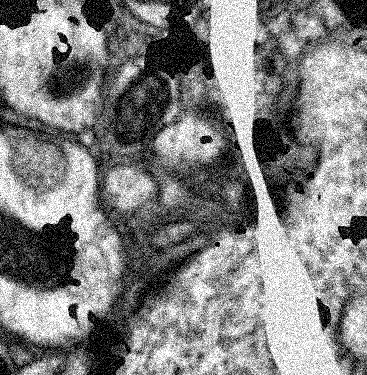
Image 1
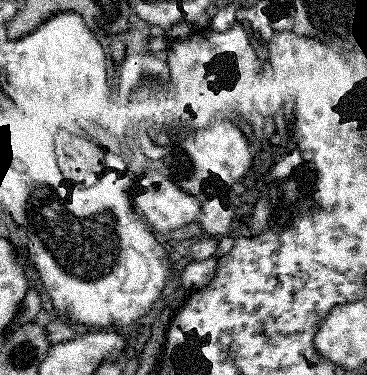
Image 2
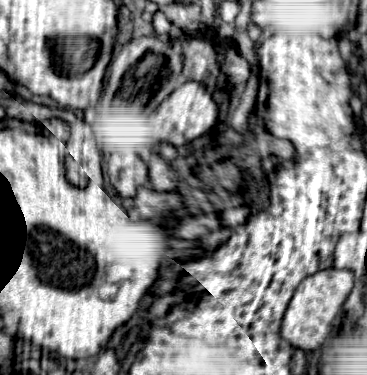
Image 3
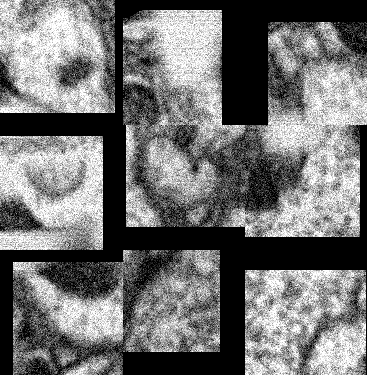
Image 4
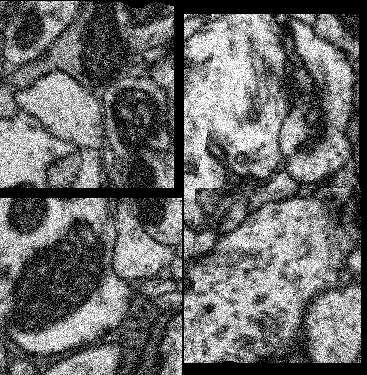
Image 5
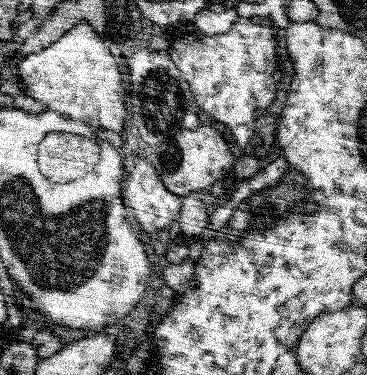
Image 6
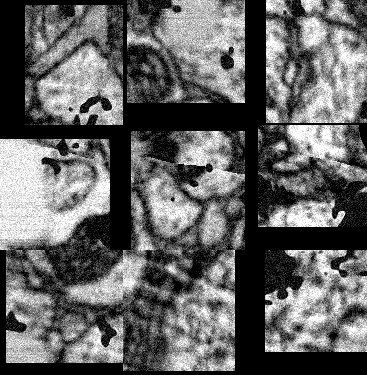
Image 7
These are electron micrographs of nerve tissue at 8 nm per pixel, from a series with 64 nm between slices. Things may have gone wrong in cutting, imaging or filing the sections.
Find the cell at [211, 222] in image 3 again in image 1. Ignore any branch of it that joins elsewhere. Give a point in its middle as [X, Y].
[167, 237]

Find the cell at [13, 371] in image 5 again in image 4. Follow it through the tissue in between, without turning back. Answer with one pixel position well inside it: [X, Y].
[65, 357]

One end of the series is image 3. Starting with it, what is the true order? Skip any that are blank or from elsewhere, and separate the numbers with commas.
3, 1, 4, 2, 6, 7, 5

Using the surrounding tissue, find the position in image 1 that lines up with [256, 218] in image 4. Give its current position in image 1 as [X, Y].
[251, 235]

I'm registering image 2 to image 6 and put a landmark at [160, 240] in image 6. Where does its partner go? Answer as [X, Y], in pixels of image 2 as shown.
[179, 245]

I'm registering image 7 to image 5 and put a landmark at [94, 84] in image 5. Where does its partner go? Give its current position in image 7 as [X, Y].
[118, 66]

